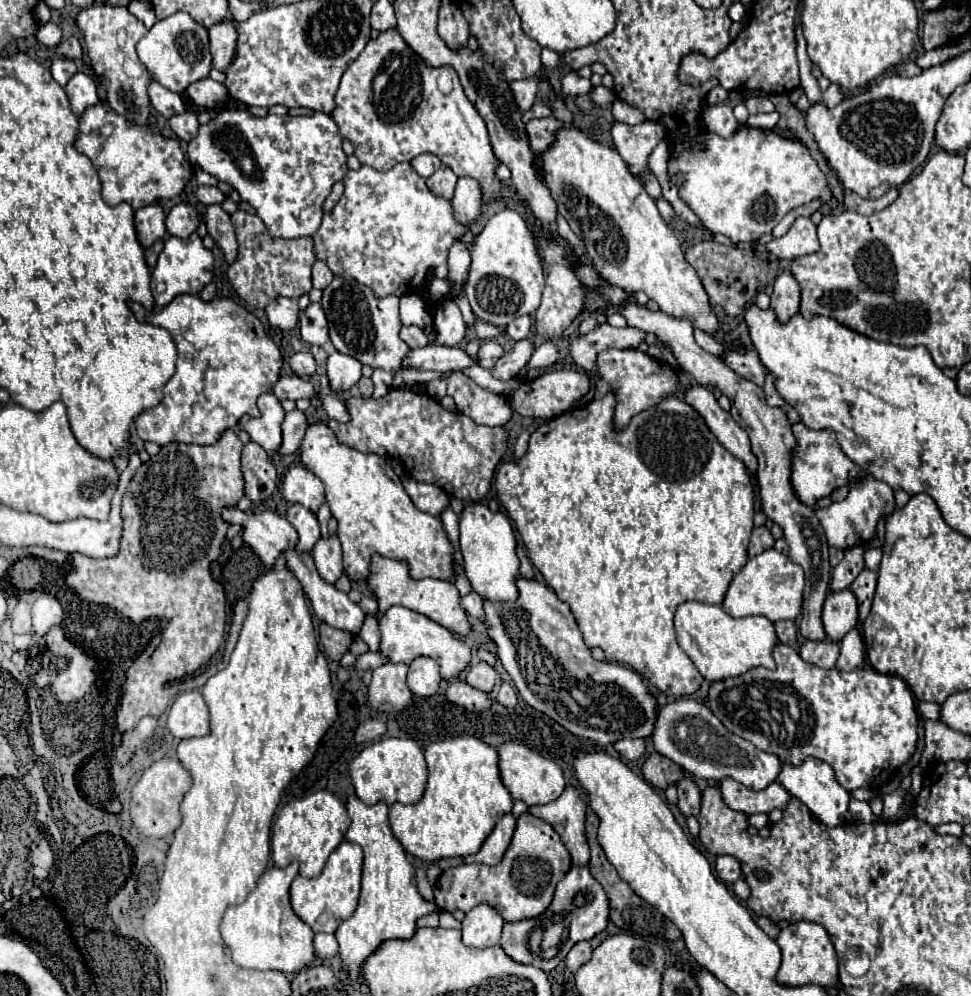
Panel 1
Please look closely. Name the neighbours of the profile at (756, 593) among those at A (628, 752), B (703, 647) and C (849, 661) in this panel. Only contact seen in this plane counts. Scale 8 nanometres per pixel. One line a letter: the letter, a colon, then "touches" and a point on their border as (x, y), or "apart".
A: apart
B: touches (745, 616)
C: apart

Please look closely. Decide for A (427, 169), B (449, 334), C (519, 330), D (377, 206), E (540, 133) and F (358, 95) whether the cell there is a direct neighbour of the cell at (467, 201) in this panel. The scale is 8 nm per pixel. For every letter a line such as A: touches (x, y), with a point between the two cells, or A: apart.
A: apart
B: apart
C: apart
D: touches (454, 216)
E: apart
F: touches (479, 184)

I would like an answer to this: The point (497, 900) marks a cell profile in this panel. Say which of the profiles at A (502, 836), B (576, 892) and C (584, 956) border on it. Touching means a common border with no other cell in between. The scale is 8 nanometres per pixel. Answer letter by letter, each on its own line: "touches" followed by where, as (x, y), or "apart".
A: touches (503, 853)
B: touches (547, 907)
C: apart

